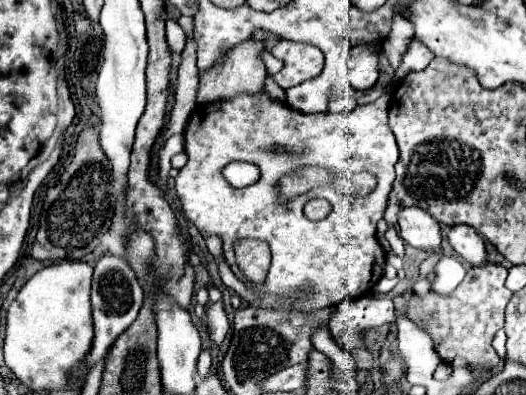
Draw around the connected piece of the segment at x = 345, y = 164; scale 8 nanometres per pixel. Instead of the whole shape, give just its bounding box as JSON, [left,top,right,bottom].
[176,94,400,312]

